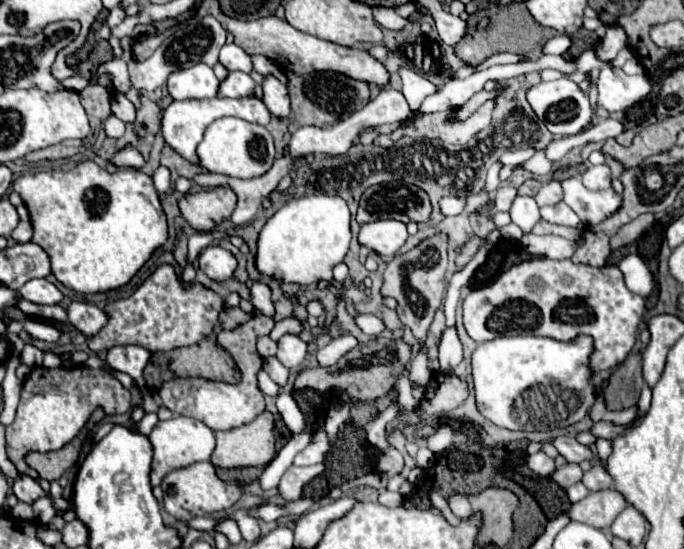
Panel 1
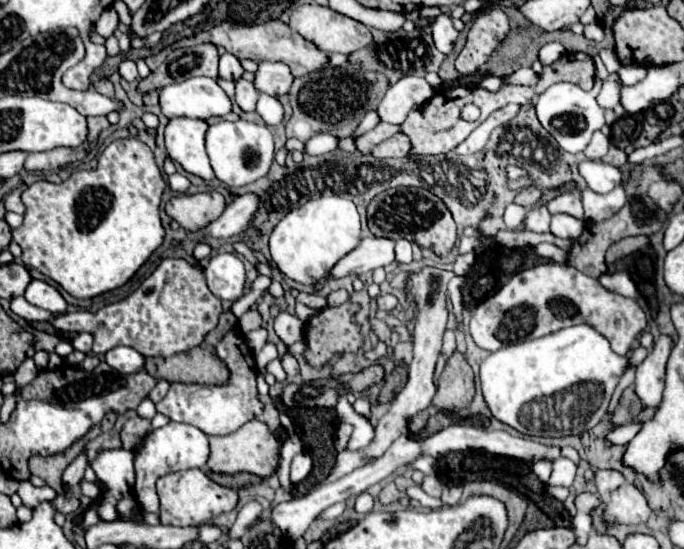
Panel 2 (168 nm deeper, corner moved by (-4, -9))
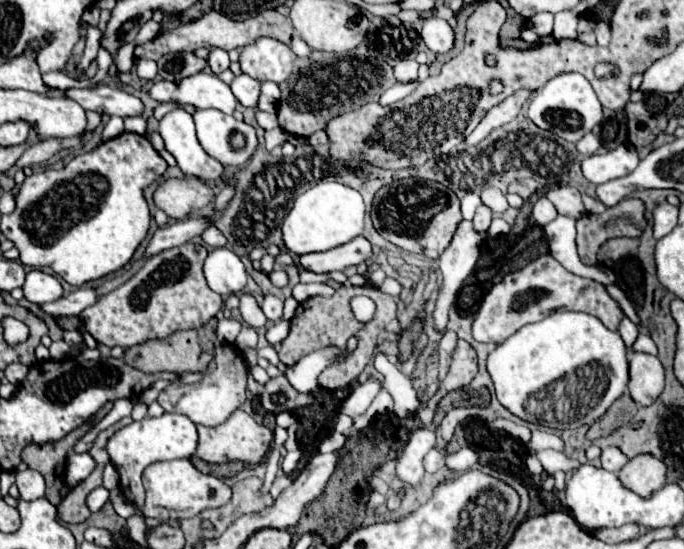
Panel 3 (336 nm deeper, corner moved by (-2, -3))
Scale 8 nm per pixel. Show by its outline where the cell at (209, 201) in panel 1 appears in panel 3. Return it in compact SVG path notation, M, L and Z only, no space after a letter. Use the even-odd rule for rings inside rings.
M199 178L165 180L153 194L155 204L175 220L187 218L191 210L201 210L213 198L213 190Z

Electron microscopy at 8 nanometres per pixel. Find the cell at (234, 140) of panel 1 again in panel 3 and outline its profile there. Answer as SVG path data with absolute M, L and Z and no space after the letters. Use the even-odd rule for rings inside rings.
M197 110L193 118L197 126L197 138L203 150L219 160L225 168L243 166L255 154L257 130L251 124L219 110ZM233 134L243 134L245 146L235 148L231 142Z

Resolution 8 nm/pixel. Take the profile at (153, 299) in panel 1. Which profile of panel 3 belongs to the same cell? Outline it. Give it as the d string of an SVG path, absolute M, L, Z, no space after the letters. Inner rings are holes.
M187 242L151 256L131 280L101 296L93 306L79 314L83 328L97 344L131 348L147 340L163 340L177 330L203 326L223 306L223 298L215 294L203 278L205 258L207 248L197 242Z

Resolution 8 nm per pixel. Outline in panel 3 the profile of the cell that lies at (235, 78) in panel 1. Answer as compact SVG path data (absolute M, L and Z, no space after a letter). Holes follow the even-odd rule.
M247 74L235 76L235 80L231 82L231 90L235 94L235 98L243 104L243 106L257 106L257 96L259 96L259 88L261 84L257 80L253 80Z

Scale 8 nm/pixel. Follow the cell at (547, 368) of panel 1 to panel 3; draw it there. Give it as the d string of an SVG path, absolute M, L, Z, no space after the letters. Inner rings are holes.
M555 312L541 322L529 324L513 334L509 340L501 342L487 356L487 372L495 386L497 400L515 416L529 424L539 424L547 428L579 428L593 424L605 414L605 410L625 392L629 382L629 364L627 350L617 332L605 328L595 316L585 312ZM555 382L555 392L549 390Z

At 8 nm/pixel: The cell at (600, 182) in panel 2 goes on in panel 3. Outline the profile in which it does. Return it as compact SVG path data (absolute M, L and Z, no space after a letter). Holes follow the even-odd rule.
M621 144L605 154L593 154L581 162L583 176L593 184L605 184L609 180L631 174L639 164L637 150L631 144Z

